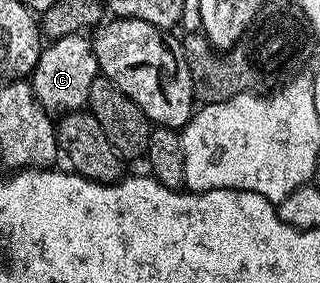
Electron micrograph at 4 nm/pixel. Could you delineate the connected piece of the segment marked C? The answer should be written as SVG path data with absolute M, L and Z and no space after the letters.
M87 36L63 37L48 41L40 50L38 63L30 74L30 84L36 101L52 115L73 113L88 104L90 83L100 73L100 64L92 50L92 42Z

